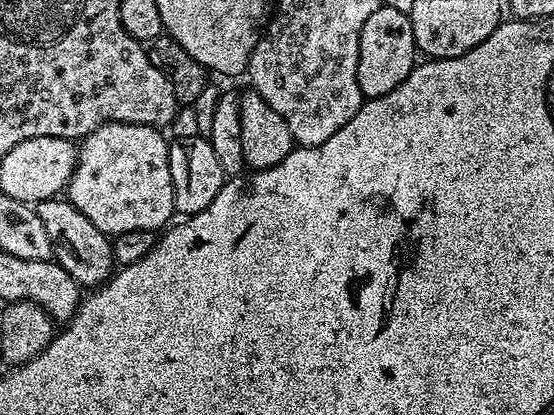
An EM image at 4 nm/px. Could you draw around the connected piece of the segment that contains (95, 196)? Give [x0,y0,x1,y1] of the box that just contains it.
[67,121,175,235]

